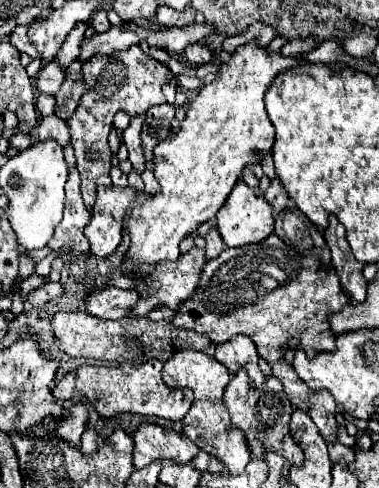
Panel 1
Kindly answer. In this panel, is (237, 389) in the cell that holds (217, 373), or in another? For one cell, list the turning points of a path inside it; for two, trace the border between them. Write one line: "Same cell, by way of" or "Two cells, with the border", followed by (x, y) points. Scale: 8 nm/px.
Two cells, with the border (232, 375), (231, 381), (224, 391), (224, 403), (229, 409), (232, 425), (244, 430), (249, 450), (253, 455)

